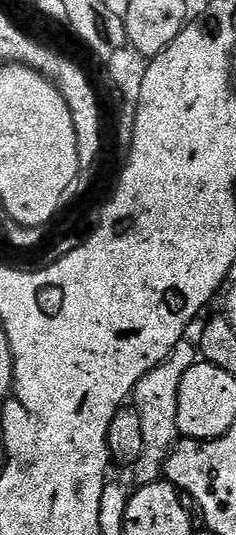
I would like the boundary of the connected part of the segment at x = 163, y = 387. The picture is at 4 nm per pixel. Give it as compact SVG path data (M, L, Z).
M186 339L179 342L175 351L167 355L159 367L155 367L134 387L131 394L132 404L135 406L138 415L143 423L143 443L145 454L141 456L135 472L142 478L142 482L156 481L162 476L165 458L169 456L169 450L177 444L179 434L177 431L177 400L179 399L179 383L183 383L183 375L191 371L191 367L199 360L199 349L192 340Z

